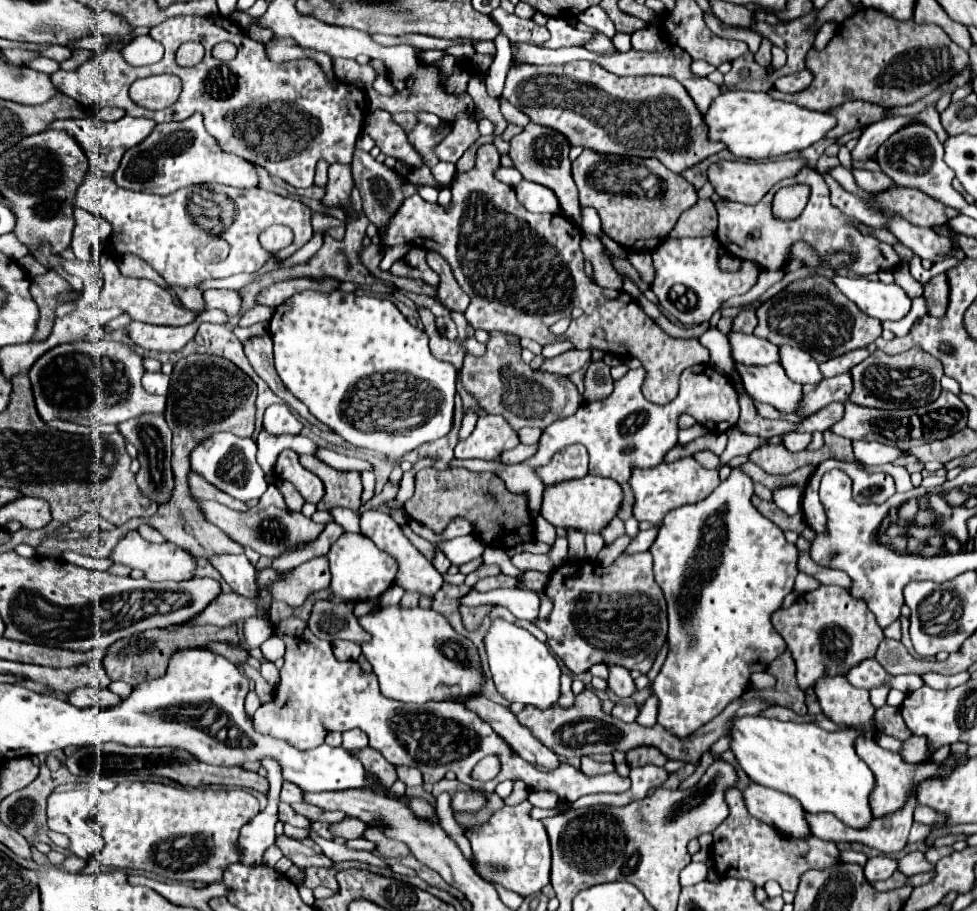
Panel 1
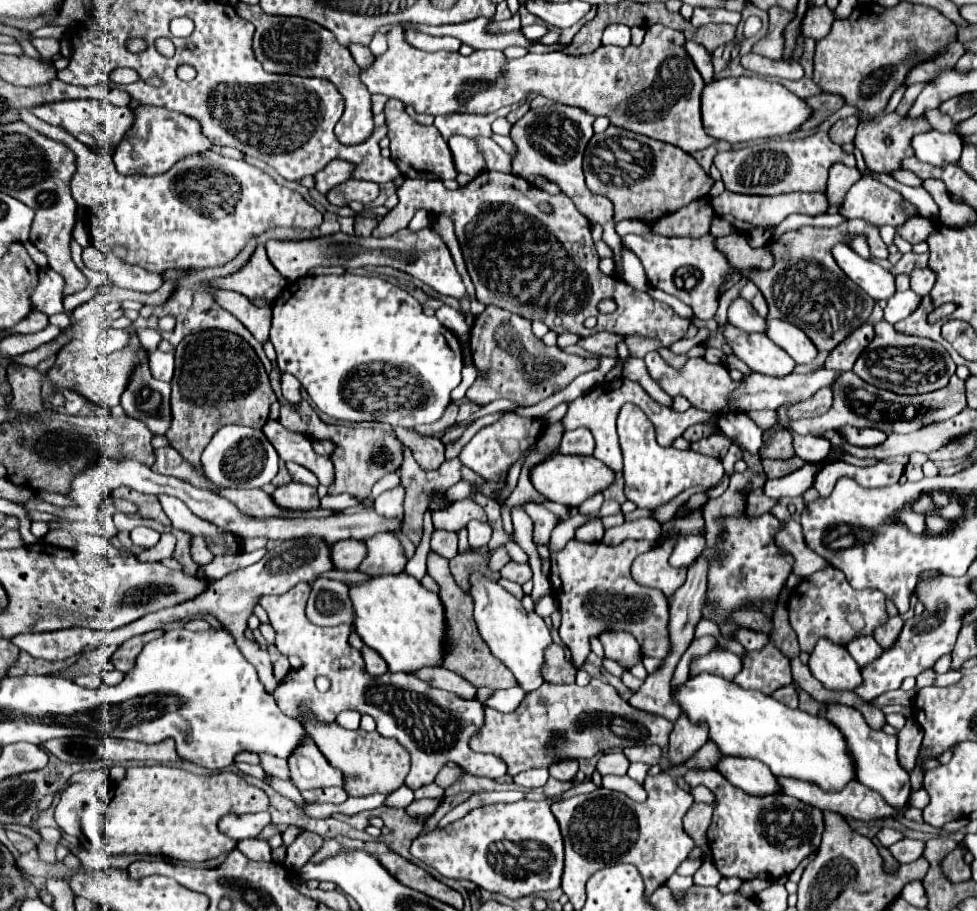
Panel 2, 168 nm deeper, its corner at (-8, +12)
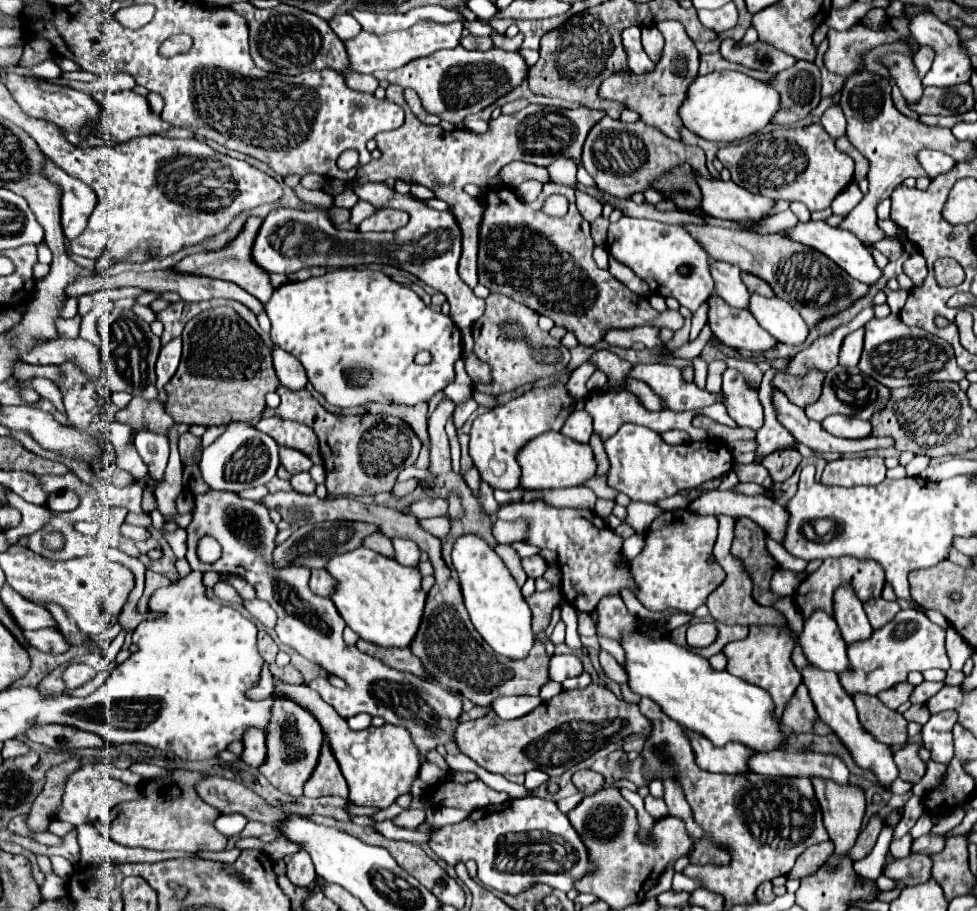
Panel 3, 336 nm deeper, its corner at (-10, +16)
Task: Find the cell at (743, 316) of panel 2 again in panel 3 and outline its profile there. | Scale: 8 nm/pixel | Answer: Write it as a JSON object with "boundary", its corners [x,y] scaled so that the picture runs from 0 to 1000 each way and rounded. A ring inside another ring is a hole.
{"boundary":[[[727,288],[727,299],[733,312],[733,323],[755,340],[766,340],[768,321],[757,305],[757,294],[743,288]]]}

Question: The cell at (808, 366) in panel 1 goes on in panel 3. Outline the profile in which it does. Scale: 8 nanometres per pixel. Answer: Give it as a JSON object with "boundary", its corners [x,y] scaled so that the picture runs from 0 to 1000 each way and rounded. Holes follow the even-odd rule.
{"boundary":[[[770,323],[768,342],[776,356],[800,378],[819,380],[827,371],[827,358],[823,356],[821,347],[807,332],[794,325],[780,327],[776,323]]]}

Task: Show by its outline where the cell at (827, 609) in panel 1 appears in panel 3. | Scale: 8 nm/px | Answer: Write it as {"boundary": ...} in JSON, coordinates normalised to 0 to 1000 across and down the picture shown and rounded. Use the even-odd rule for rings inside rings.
{"boundary":[[[845,613],[841,617],[841,621],[827,630],[819,643],[813,650],[813,663],[817,665],[821,678],[825,681],[827,676],[831,676],[831,672],[841,670],[847,672],[850,676],[854,676],[854,648],[860,645],[862,641],[870,641],[876,656],[882,661],[888,661],[893,656],[901,656],[903,654],[903,645],[905,645],[905,626],[901,623],[901,619],[897,617],[888,617],[888,615],[874,615],[874,613]]]}

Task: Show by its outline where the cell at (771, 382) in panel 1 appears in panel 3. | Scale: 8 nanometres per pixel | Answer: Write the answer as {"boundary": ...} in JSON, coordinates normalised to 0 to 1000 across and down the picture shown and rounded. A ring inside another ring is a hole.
{"boundary":[[[737,325],[727,327],[725,351],[731,369],[751,384],[782,389],[792,384],[796,378],[796,373],[792,373],[774,356],[774,349],[766,340],[753,340],[741,334]]]}

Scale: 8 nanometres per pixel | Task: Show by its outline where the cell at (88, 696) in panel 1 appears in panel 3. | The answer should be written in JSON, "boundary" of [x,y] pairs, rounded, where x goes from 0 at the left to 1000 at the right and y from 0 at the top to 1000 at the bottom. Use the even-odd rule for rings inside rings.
{"boundary":[[[74,729],[74,731],[70,731],[70,733],[66,735],[66,740],[63,740],[63,744],[66,744],[66,749],[68,749],[68,753],[70,753],[72,757],[82,755],[82,753],[88,751],[94,742],[96,742],[96,735],[94,735],[92,731],[88,731],[88,729]]]}

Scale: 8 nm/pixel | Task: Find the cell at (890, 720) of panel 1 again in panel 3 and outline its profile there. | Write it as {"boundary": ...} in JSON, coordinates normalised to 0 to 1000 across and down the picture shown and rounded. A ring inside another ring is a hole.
{"boundary":[[[923,749],[923,751],[917,751],[917,753],[913,753],[913,755],[905,757],[905,760],[901,760],[901,762],[899,762],[899,766],[901,766],[901,768],[903,768],[903,771],[909,775],[909,777],[917,779],[921,773],[929,771],[933,755],[936,755],[933,751]]]}

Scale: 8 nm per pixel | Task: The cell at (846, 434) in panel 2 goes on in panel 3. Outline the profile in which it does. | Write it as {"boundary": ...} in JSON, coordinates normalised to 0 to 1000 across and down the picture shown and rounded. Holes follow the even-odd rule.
{"boundary":[[[847,457],[841,463],[841,470],[845,474],[850,474],[852,479],[860,479],[860,481],[886,481],[893,476],[893,465],[886,461],[876,461],[872,457]]]}

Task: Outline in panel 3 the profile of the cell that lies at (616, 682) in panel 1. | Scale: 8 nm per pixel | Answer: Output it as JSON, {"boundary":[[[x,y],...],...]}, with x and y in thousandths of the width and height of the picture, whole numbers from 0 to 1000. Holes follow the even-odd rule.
{"boundary":[[[620,654],[612,667],[612,696],[626,703],[637,703],[639,694],[651,694],[651,678],[641,670],[635,654]]]}

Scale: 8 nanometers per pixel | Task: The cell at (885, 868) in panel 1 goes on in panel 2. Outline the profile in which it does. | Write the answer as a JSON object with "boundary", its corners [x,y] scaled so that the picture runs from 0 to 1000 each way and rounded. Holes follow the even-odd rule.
{"boundary":[[[925,920],[925,922],[917,924],[917,926],[913,926],[913,929],[911,929],[911,935],[915,937],[915,942],[917,942],[919,946],[923,946],[923,948],[925,948],[925,946],[940,944],[940,942],[944,940],[946,931],[948,931],[948,926],[946,926],[946,924]]]}

